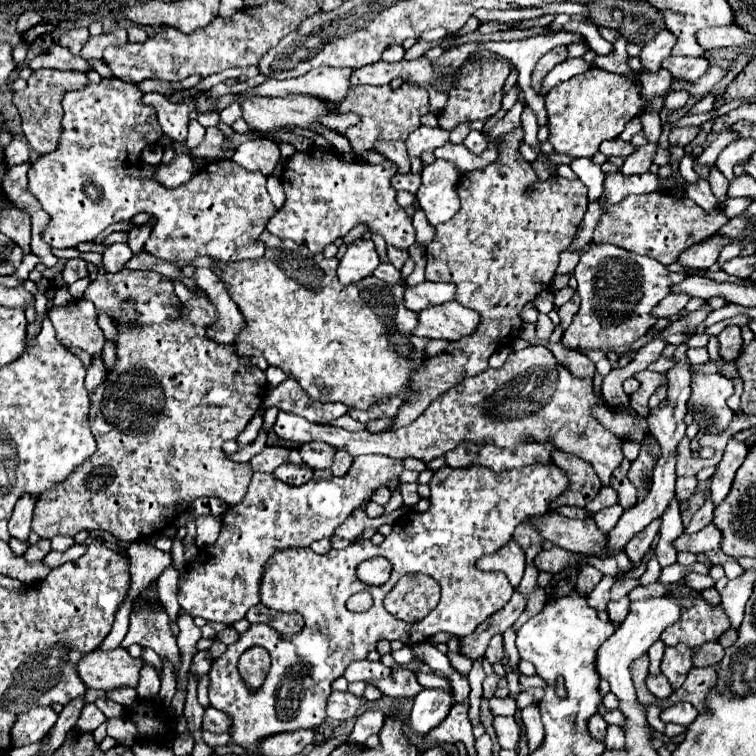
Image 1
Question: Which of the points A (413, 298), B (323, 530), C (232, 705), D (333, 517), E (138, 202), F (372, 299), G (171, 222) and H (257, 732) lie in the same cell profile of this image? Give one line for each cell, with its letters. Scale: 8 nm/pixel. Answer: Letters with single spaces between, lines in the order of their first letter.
A
B D
C H
E G
F

